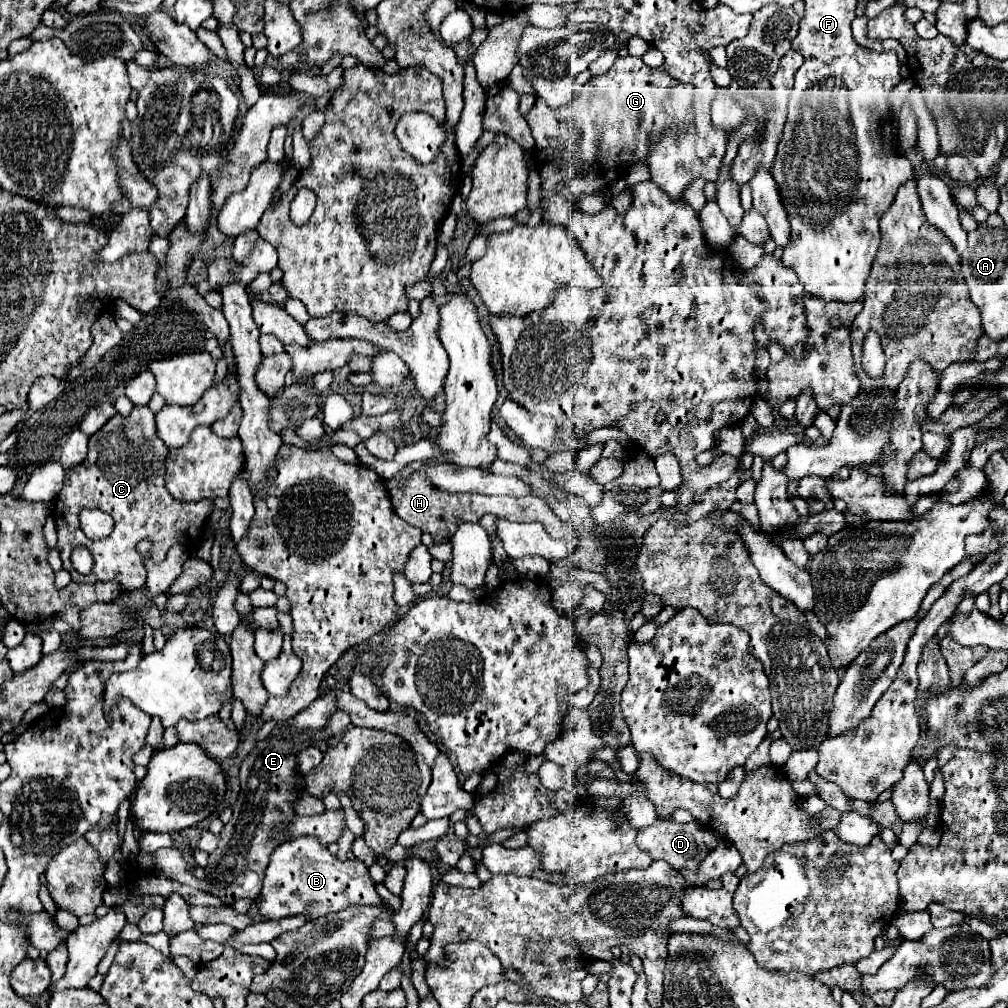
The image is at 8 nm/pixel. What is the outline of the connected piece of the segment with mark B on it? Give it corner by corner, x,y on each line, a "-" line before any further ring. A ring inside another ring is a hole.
298,836
278,844
272,852
260,898
256,898
254,904
260,916
268,920
280,920
298,914
306,914
310,920
316,920
328,912
340,912
350,904
384,906
384,900
374,890
374,882
362,862
340,862
328,852
326,846
316,840
316,836

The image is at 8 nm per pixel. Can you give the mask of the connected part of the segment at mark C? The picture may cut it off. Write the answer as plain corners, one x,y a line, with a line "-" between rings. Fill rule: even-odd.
140,406
134,408
130,418
124,418
120,414
116,414
112,420
108,420
96,434
90,436
90,450
88,456
82,464
78,464
76,468
70,468
64,480
64,488
60,490
56,504
54,504
54,520
56,520
56,528
58,528
58,548
62,550
62,562
64,568
72,574
74,582
104,582
104,580
116,580
122,584
122,588
126,592
142,588
146,584
146,570
142,568
142,556
138,552
138,542
142,540
150,540
152,542
152,560
154,562
162,562
166,558
168,548
172,548
174,544
184,544
186,550
194,552
200,542
204,540
204,522
208,520
210,512
212,512
212,502
210,500
200,500
200,504
184,504
180,500
174,500
170,496
170,492
164,486
164,460
168,456
168,448
164,442
160,442
160,438
156,436
156,424
154,424
154,412
148,406
-
84,508
98,508
102,512
108,512
114,518
114,530
108,538
104,540
90,540
84,536
84,532
80,530
78,524
78,514
-
76,548
88,548
94,556
94,566
90,570
90,574
82,576
72,568
70,556

